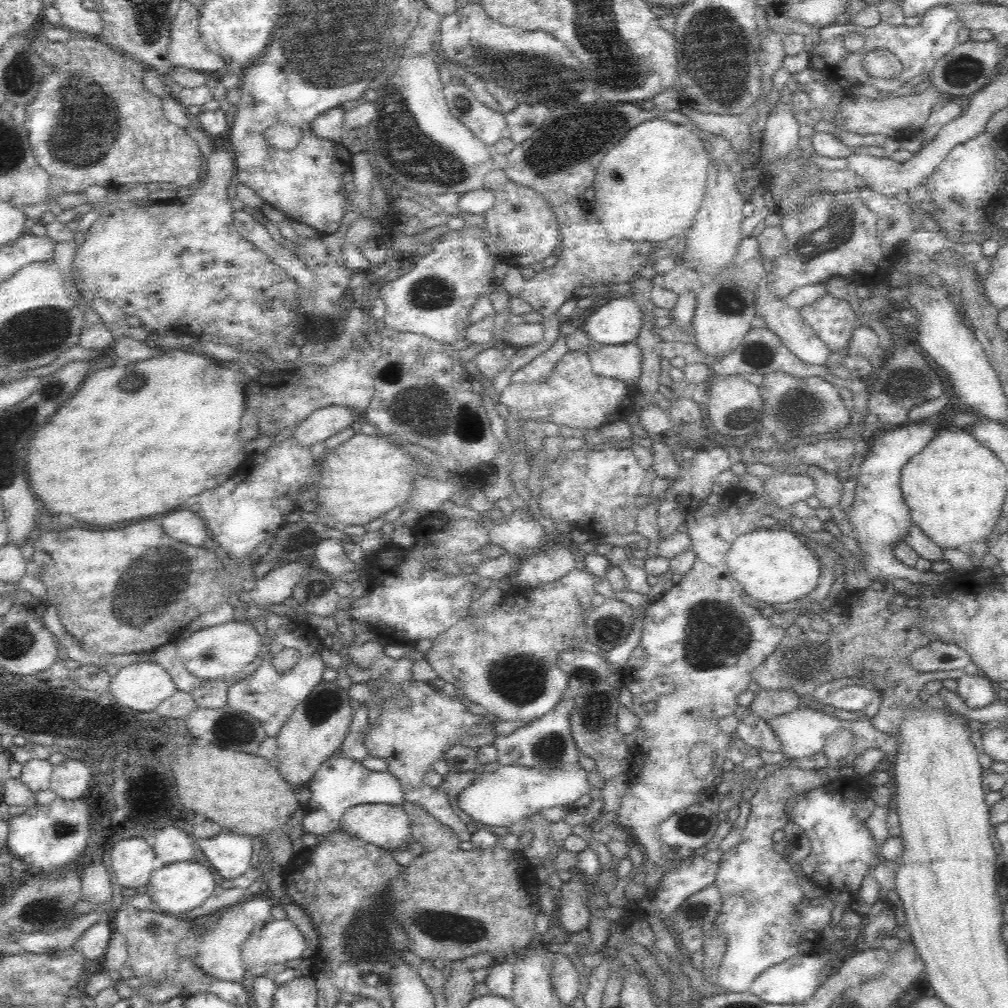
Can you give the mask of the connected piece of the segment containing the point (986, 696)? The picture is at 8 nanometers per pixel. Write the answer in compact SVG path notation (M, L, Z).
M965 674L957 680L957 693L970 709L982 708L997 699L995 682L978 674Z

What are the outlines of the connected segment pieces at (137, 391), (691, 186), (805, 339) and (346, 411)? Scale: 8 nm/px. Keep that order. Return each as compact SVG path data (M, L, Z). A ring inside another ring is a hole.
M172 348L172 349L170 349L170 352L168 352L168 354L166 354L166 351L165 351L165 352L162 352L162 353L160 353L160 356L158 356L158 355L156 355L156 356L153 356L153 357L150 357L150 358L147 358L147 359L144 359L144 360L141 360L141 361L134 361L134 362L131 362L131 363L130 363L130 364L129 364L129 365L128 365L128 366L127 366L127 367L125 367L125 368L121 368L121 367L116 367L116 366L115 366L115 365L114 365L114 366L111 366L111 367L105 367L105 368L103 368L103 369L98 369L98 370L97 370L97 371L94 371L94 372L90 372L90 373L89 373L89 375L88 375L88 376L87 376L87 377L86 377L86 378L85 378L85 379L84 379L84 380L83 380L83 381L82 381L82 384L80 384L80 388L78 388L78 390L77 390L77 391L76 391L76 392L75 392L75 394L76 394L76 396L73 396L73 397L72 397L72 398L70 398L70 400L68 400L68 402L66 402L66 406L60 406L60 408L58 408L58 410L56 410L56 412L54 412L54 414L52 414L52 420L48 420L48 424L44 424L44 426L40 426L40 428L38 428L38 432L36 432L36 434L34 434L34 438L32 438L32 440L30 440L30 444L28 444L28 446L30 446L30 450L28 450L28 470L27 470L27 474L28 474L28 481L29 481L29 486L30 486L30 489L31 489L31 490L32 490L32 493L34 493L34 496L35 496L35 497L36 497L36 498L37 498L37 500L38 500L38 502L39 502L39 504L40 504L40 505L43 505L43 507L44 507L44 508L48 508L48 511L49 511L49 512L50 512L50 514L70 514L70 516L74 516L74 518L76 518L76 520L82 520L82 522L86 522L86 524L96 524L96 526L112 526L112 524L118 524L118 522L124 522L124 520L136 520L136 518L142 518L142 516L154 516L154 514L162 514L162 512L168 512L168 510L174 510L174 508L176 508L176 506L182 506L182 504L184 504L184 502L186 502L186 500L188 500L188 498L190 498L190 496L196 496L196 494L200 494L200 492L204 492L204 490L210 490L210 488L216 488L216 486L218 486L218 484L220 484L220 482L224 482L224 480L228 480L228 478L231 478L231 477L232 477L232 476L235 476L235 475L236 475L236 472L237 472L237 470L238 470L238 468L239 468L239 467L240 467L240 466L241 466L241 465L242 465L242 464L243 464L243 463L244 463L244 462L245 462L245 460L244 460L244 458L246 458L246 456L248 456L248 454L246 454L246 448L250 448L250 452L252 452L252 448L251 448L251 446L244 446L244 444L242 444L242 442L240 442L240 438L238 438L238 430L240 430L240 418L241 418L241 416L242 416L242 415L243 415L243 412L244 412L244 411L245 411L245 410L244 410L244 408L246 408L246 397L244 397L244 388L246 388L246 375L242 375L242 374L241 374L241 373L242 373L242 369L239 369L239 368L224 368L224 366L218 366L218 364L216 364L216 359L214 359L214 360L212 360L212 358L208 358L208 357L207 357L207 356L206 356L206 355L202 355L202 354L192 354L192 352L184 352L184 350L176 350L176 348Z
M648 120L608 150L594 174L595 199L591 204L604 231L634 242L662 243L672 236L686 236L704 198L711 162L702 141L703 135L695 128Z
M765 282L760 284L755 296L757 312L765 320L765 326L778 335L781 343L802 362L824 365L832 352L812 328L804 323L800 313L786 305L768 291Z
M325 406L309 414L296 425L290 439L306 447L328 440L342 428L352 425L351 409L339 406Z

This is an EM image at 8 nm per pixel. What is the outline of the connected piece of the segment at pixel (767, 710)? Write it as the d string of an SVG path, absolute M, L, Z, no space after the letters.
M791 688L784 690L761 689L750 704L752 716L768 721L800 706L800 696Z

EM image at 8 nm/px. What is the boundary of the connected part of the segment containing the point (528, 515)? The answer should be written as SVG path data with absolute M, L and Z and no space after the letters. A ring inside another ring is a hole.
M517 508L503 524L498 524L488 517L482 522L490 532L490 543L501 546L506 553L515 557L530 554L543 546L543 527L538 516L530 509Z

